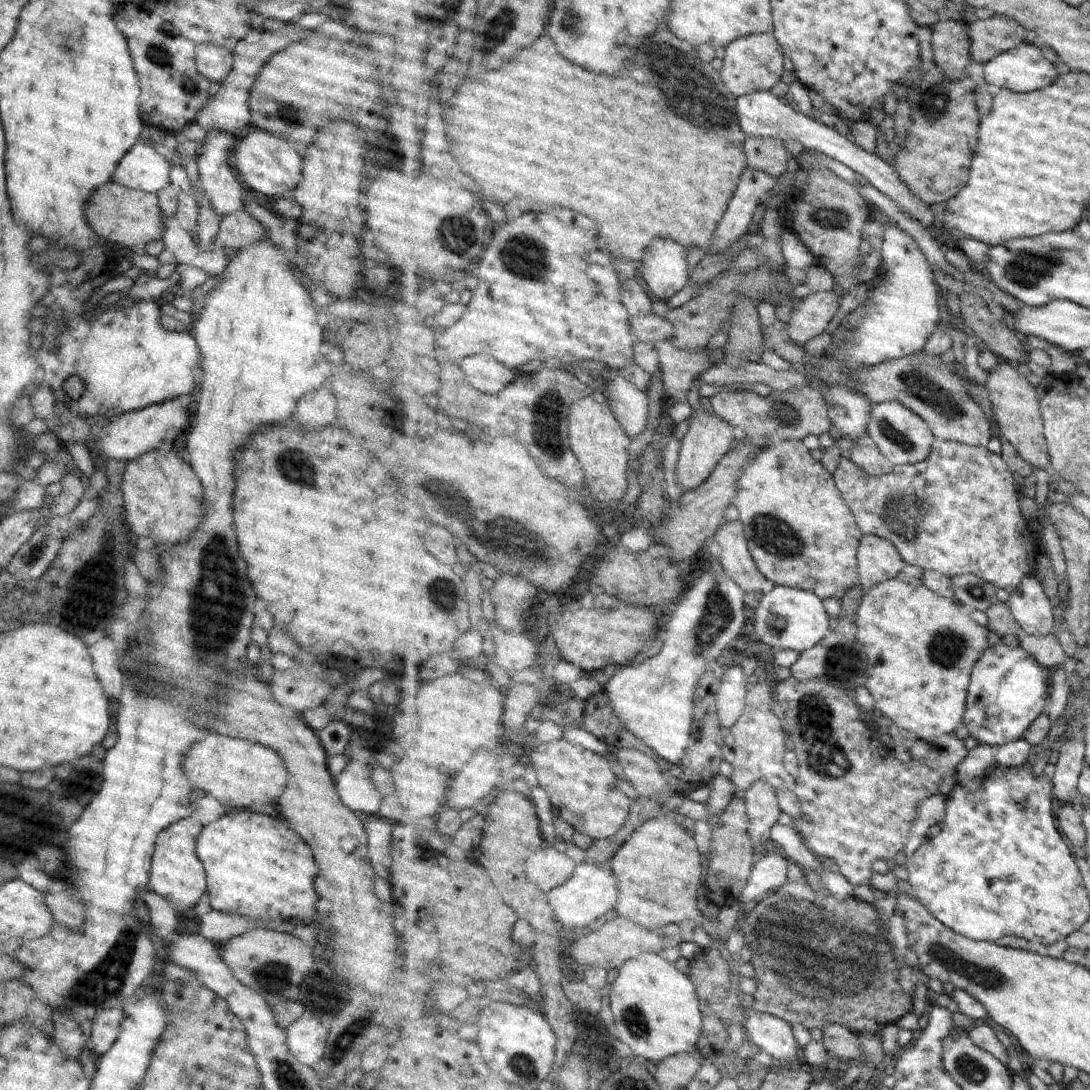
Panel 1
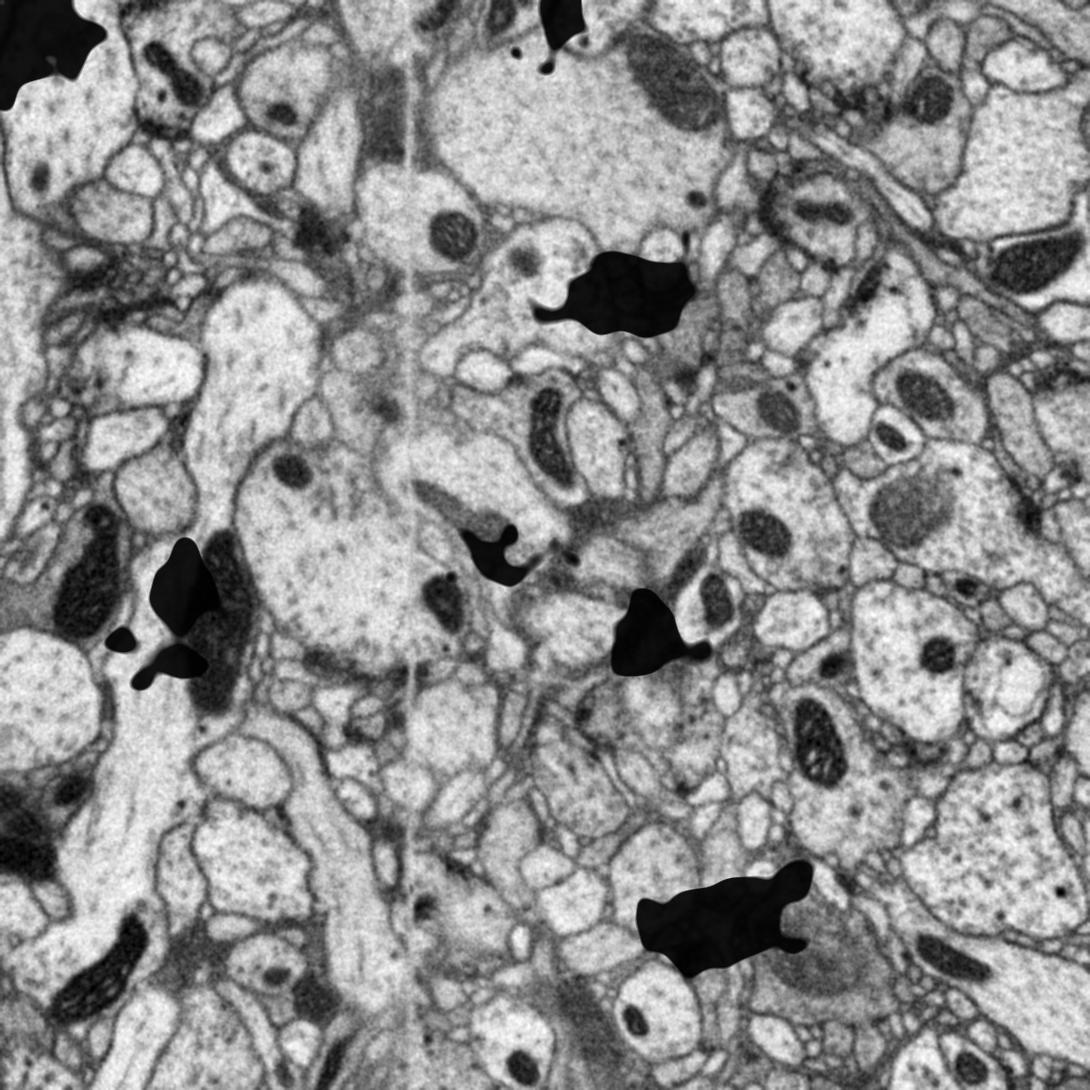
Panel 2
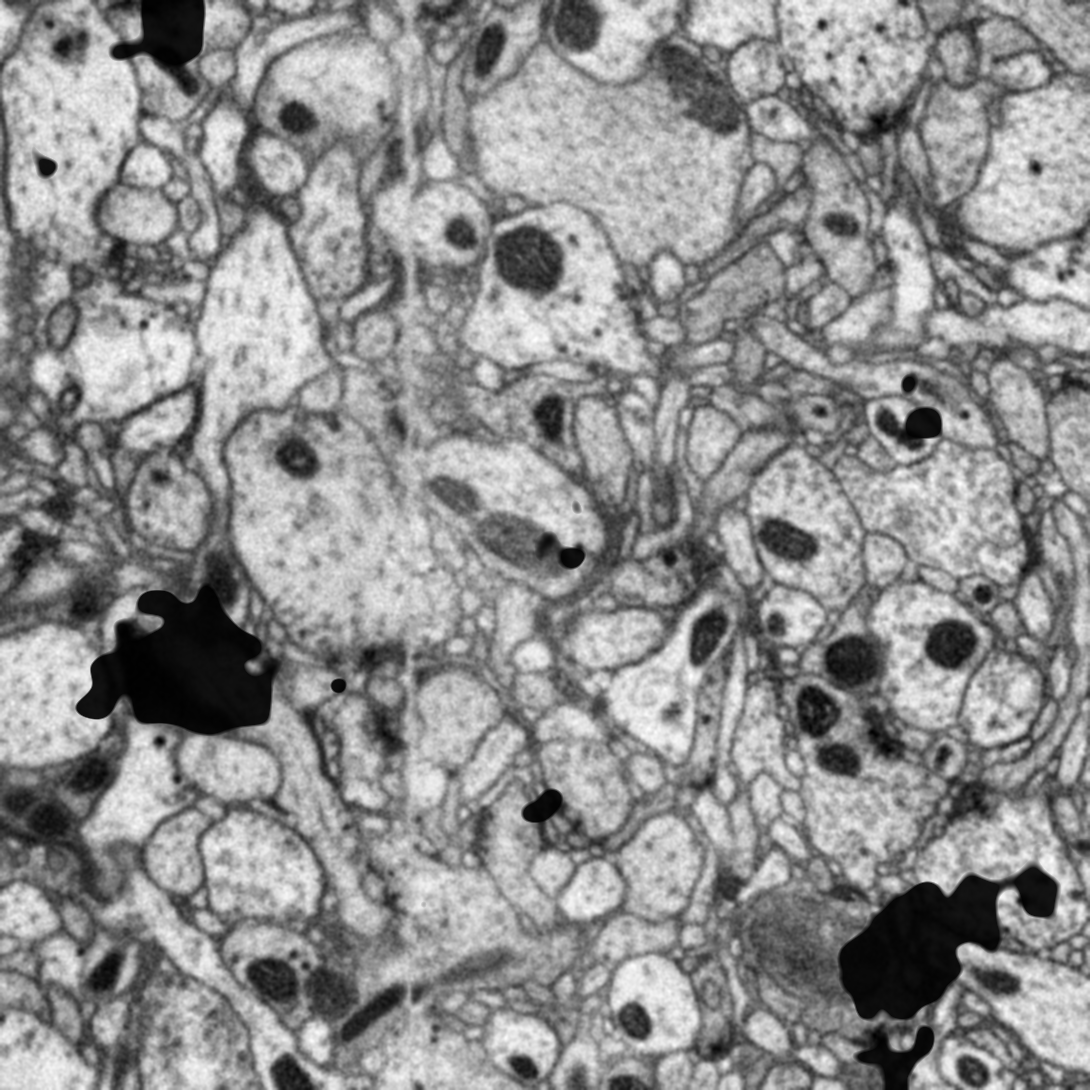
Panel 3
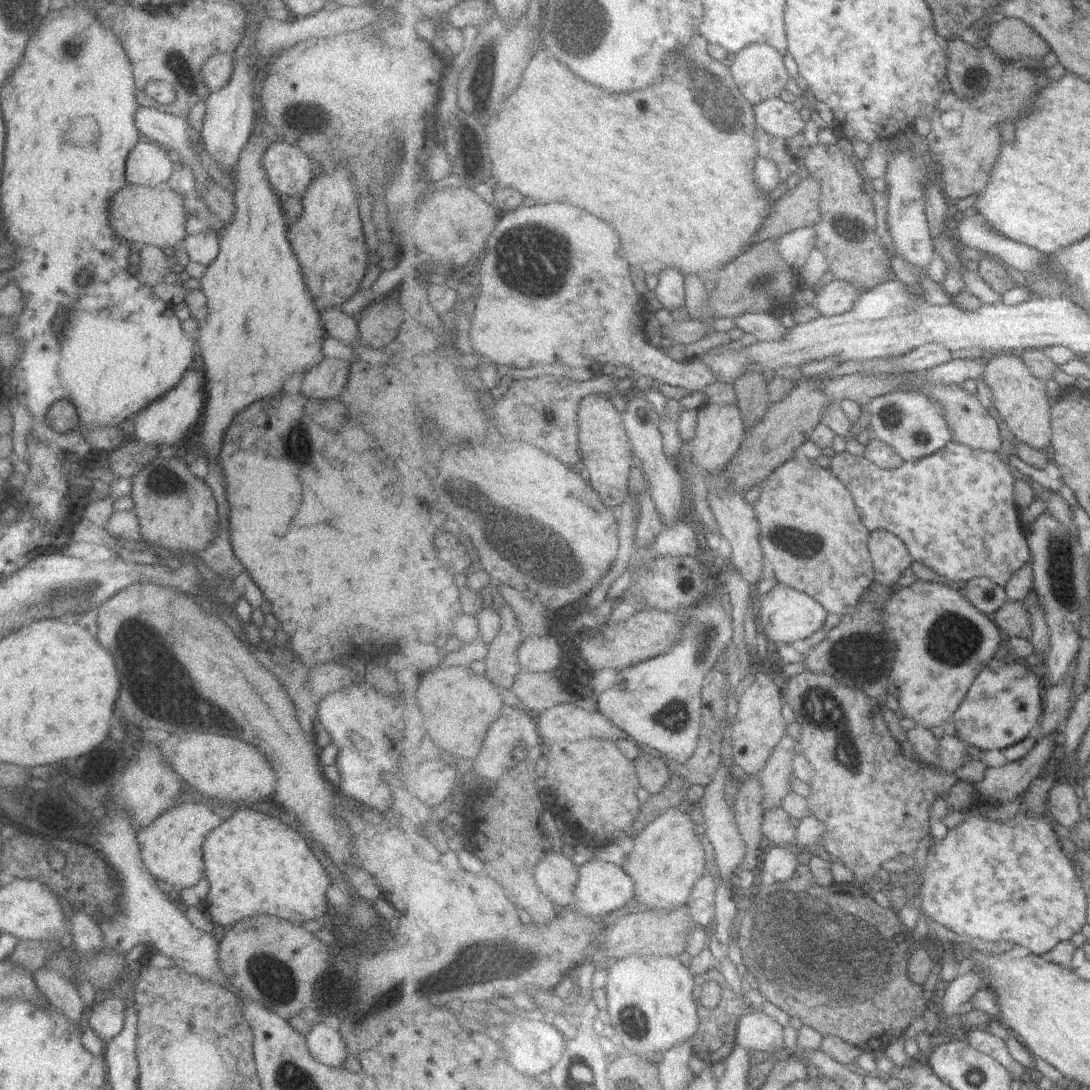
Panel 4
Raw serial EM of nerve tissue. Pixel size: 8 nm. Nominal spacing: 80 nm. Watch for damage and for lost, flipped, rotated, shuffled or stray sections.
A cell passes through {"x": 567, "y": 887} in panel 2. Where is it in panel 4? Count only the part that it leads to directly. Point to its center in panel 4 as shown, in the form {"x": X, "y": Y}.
{"x": 604, "y": 887}

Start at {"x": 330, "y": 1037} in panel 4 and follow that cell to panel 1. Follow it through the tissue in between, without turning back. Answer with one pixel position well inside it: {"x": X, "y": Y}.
{"x": 306, "y": 1038}

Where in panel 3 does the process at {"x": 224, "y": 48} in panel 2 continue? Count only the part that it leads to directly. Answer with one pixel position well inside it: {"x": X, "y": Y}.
{"x": 217, "y": 66}

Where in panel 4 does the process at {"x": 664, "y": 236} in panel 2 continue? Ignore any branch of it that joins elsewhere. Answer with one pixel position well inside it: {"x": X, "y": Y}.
{"x": 671, "y": 292}

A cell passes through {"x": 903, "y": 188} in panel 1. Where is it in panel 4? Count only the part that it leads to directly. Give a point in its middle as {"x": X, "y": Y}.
{"x": 775, "y": 116}

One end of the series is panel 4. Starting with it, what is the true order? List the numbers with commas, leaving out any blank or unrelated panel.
4, 3, 1, 2

